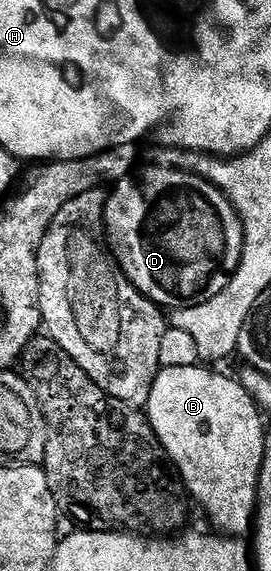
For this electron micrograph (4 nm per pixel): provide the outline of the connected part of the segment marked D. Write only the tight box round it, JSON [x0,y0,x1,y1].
[105,167,245,306]

